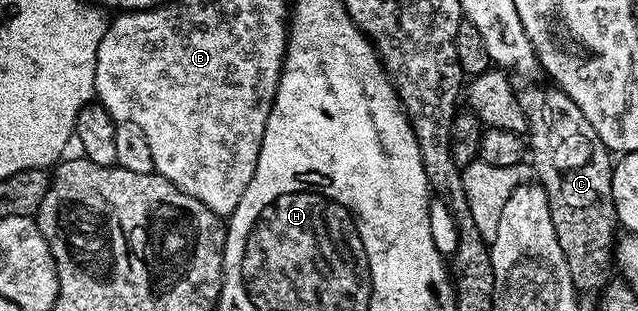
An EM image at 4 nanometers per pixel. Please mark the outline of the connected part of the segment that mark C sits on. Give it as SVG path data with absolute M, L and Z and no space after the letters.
M527 83L516 90L529 130L529 161L549 199L553 231L580 294L598 294L613 277L617 218L613 203L613 154L601 143L589 119L562 89Z

